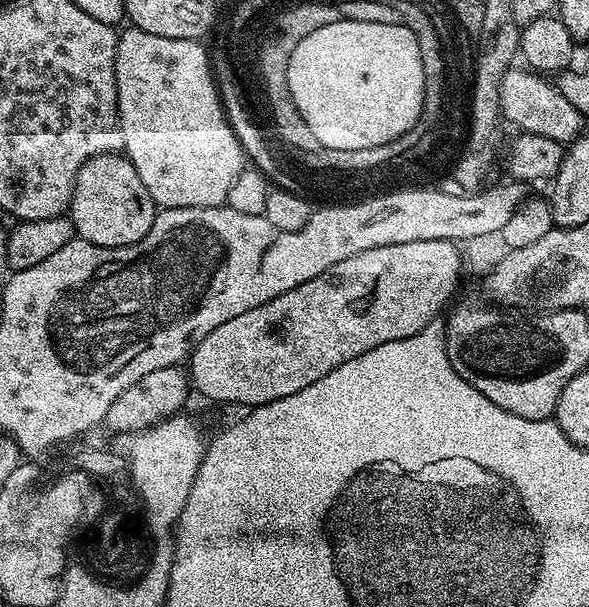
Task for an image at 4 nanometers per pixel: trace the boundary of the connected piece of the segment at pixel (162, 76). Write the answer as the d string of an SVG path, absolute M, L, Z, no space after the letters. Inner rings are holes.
M128 29L120 31L115 56L117 114L123 128L125 157L135 164L139 180L143 180L158 207L226 205L231 184L235 184L241 171L246 169L247 157L222 106L211 69L210 51L205 51L200 41L191 38L160 38L151 32Z

